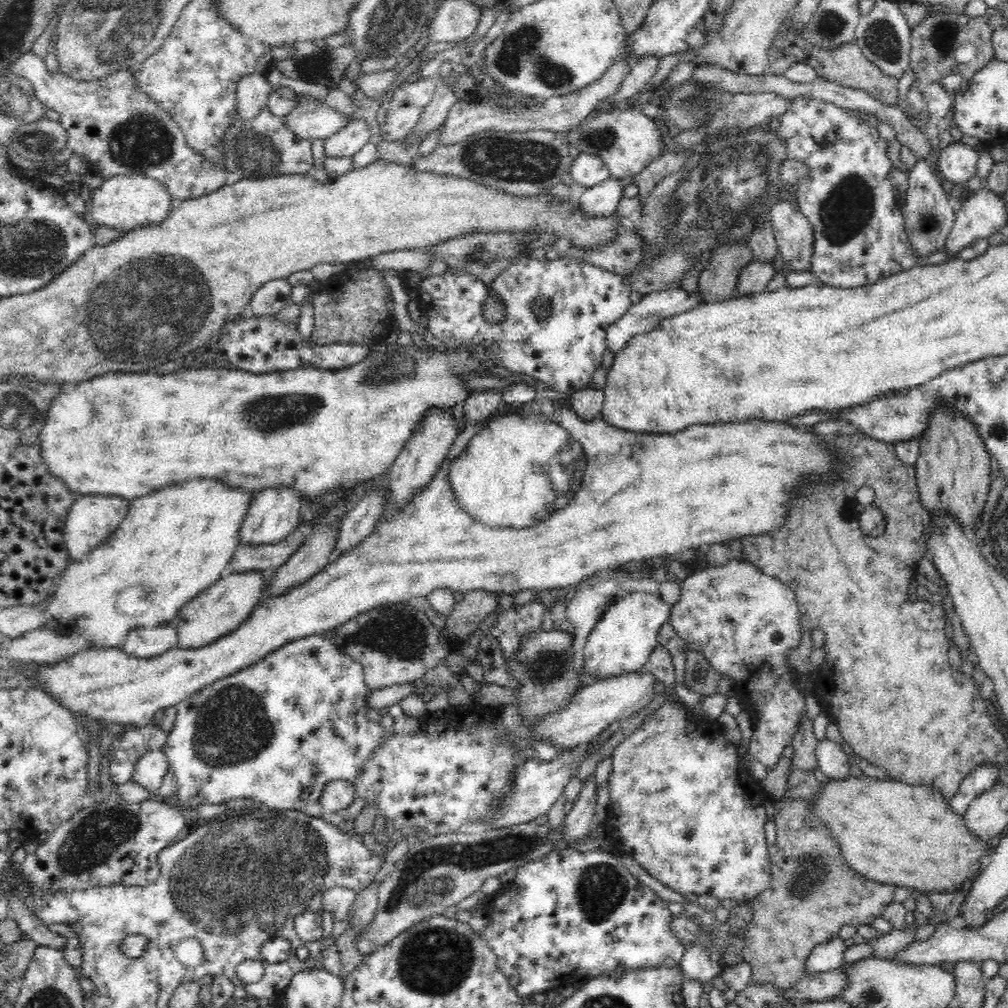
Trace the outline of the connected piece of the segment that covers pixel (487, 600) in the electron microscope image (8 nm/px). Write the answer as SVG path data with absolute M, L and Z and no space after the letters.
M470 590L458 601L452 612L447 615L445 626L440 630L441 637L447 642L460 638L467 640L486 616L497 609L500 594L485 590Z

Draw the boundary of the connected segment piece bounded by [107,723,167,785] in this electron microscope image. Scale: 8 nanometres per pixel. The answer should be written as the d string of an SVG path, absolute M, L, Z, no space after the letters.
M151 723L142 727L124 725L122 730L112 740L107 760L108 774L115 785L131 781L141 754L147 750L161 750L167 739L167 732Z

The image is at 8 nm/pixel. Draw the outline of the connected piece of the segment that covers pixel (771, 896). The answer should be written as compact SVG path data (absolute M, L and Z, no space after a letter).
M784 798L775 805L775 815L773 816L776 823L776 846L777 852L771 858L771 873L772 880L768 885L768 888L765 888L760 894L756 895L754 900L751 900L752 909L754 909L754 916L748 924L747 929L745 930L744 939L745 945L741 950L741 956L743 960L750 963L753 973L752 973L752 982L754 983L772 983L774 987L780 989L790 989L798 982L800 982L805 977L805 960L808 958L810 952L818 944L834 938L838 935L839 930L844 926L844 924L850 924L850 926L862 926L862 924L870 924L872 920L876 920L883 915L884 910L894 902L893 894L894 889L897 887L893 884L882 884L873 880L868 880L865 876L858 874L853 868L850 868L850 865L846 862L844 856L842 856L842 849L840 845L836 843L836 839L830 835L830 831L826 827L816 827L813 825L810 816L810 806L812 806L812 800L803 800L803 799L788 799Z

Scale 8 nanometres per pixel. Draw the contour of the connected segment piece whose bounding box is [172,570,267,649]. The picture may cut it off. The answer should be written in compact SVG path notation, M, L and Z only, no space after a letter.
M258 570L231 573L218 579L206 591L187 602L173 618L172 625L177 630L178 646L185 649L204 647L231 633L247 620L254 606L262 600L266 584Z

